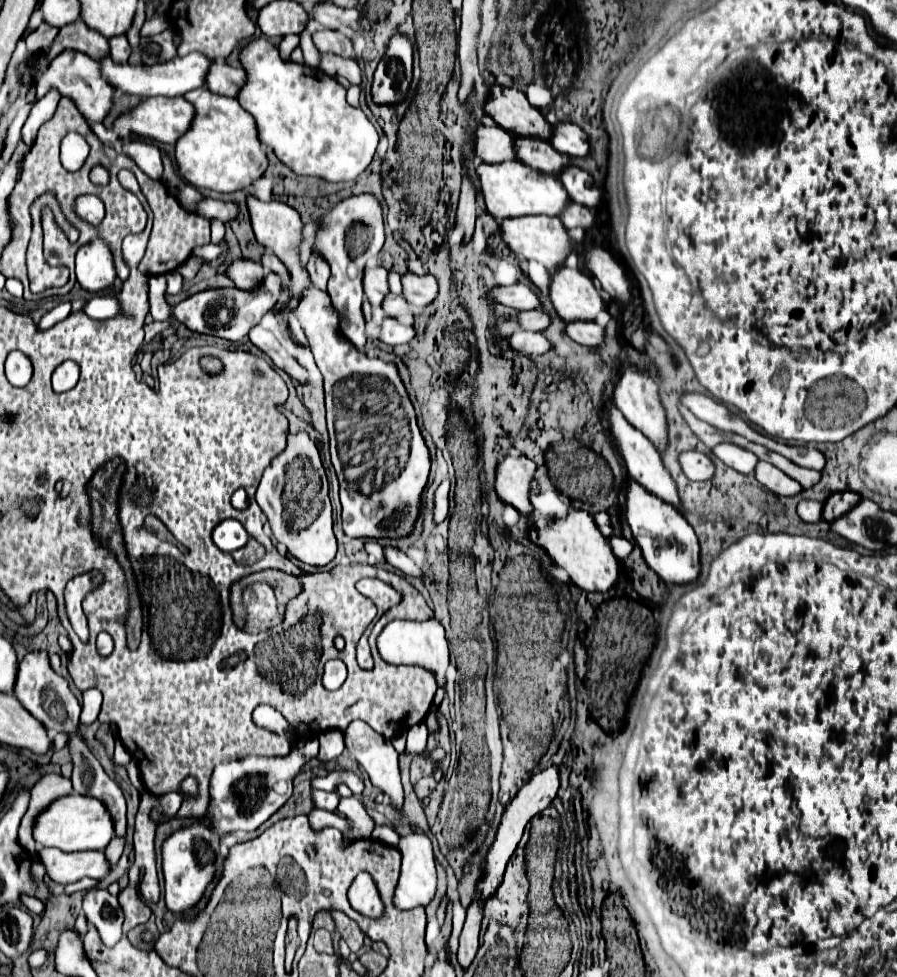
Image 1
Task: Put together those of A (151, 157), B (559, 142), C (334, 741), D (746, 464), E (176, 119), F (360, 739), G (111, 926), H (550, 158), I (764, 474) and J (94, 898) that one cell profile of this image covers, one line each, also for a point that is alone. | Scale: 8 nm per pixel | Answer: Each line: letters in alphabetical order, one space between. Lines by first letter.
A
B
C
D
E
F
G J
H
I

